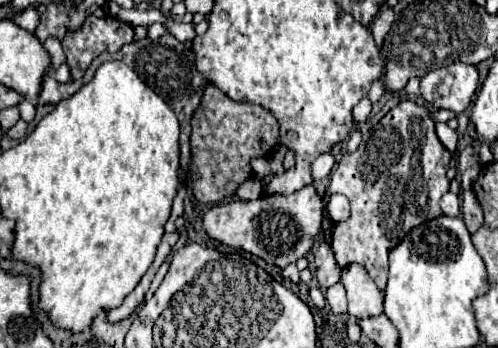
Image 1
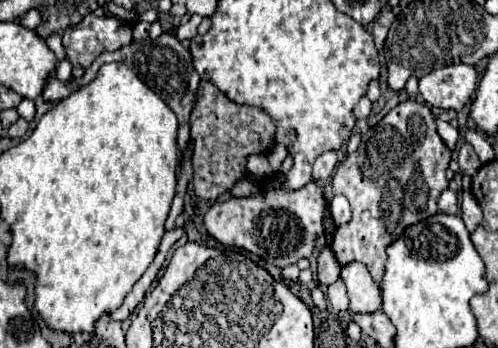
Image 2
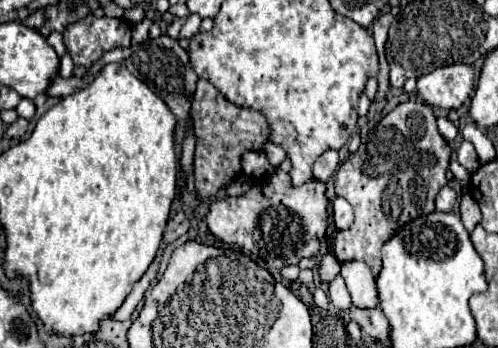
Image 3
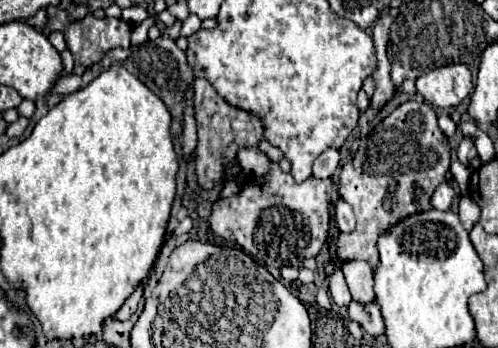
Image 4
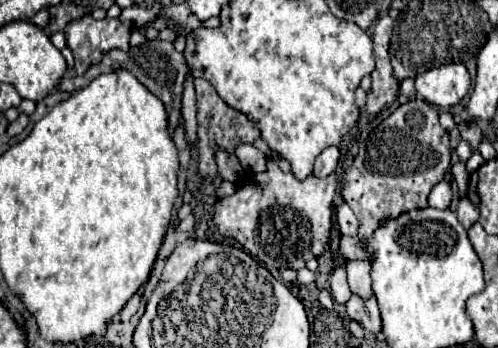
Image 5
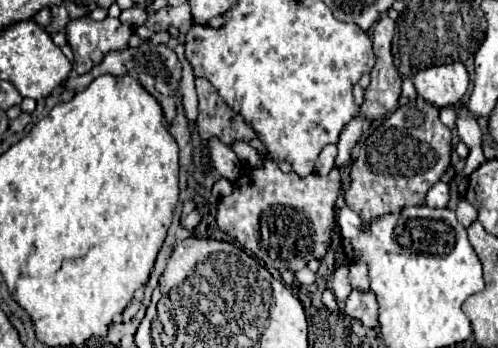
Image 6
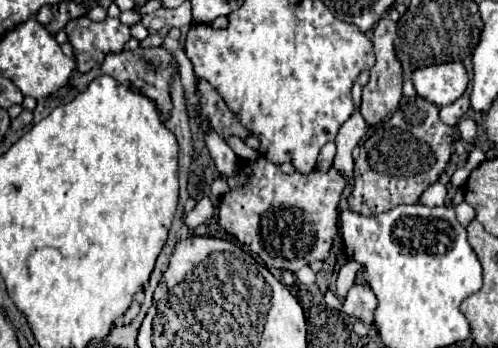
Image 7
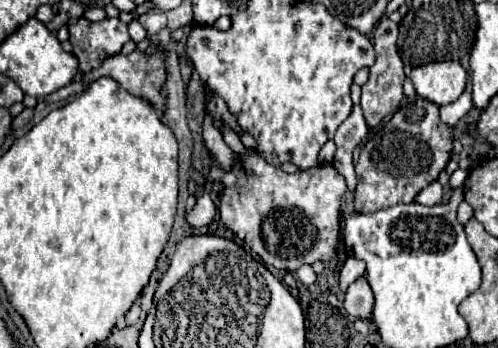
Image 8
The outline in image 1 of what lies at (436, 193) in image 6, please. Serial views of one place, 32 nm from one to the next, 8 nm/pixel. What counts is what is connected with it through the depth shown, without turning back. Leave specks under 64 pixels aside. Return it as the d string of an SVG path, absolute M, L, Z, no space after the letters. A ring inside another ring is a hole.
M452 192L444 194L440 206L442 206L442 212L444 212L446 216L452 216L452 218L454 218L454 216L460 216L460 206L458 206L458 196L456 196L456 194L452 194Z

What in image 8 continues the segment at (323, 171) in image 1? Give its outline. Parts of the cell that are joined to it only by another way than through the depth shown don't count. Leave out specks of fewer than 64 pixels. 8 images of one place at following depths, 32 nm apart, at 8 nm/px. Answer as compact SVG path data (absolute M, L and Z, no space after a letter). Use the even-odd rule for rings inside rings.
M328 140L328 144L324 144L324 148L320 150L320 156L318 156L320 166L330 164L330 162L334 160L334 152L336 152L336 146L334 146L334 142L332 142L332 140Z

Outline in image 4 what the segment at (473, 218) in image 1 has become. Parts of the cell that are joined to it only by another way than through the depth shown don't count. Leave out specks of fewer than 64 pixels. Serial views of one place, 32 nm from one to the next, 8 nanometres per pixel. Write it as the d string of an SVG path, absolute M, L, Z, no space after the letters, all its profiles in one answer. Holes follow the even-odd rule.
M472 198L454 199L451 210L458 211L458 216L462 220L462 226L470 232L474 228L474 224L480 220L480 208ZM460 200L460 210L458 210L458 203Z

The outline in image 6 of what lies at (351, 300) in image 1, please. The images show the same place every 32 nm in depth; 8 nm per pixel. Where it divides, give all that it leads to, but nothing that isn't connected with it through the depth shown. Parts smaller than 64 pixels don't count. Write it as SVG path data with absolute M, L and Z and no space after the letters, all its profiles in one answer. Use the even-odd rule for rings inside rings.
M350 262L350 286L360 292L370 290L370 276L368 276L368 266L364 262Z

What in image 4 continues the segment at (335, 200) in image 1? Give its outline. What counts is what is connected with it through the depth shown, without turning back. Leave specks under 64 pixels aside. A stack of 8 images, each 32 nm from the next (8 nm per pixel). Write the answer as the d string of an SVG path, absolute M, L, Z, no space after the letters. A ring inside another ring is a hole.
M338 198L334 202L334 218L336 218L336 224L338 224L340 232L350 232L354 228L354 224L356 224L350 204L346 200L342 200L342 198Z

